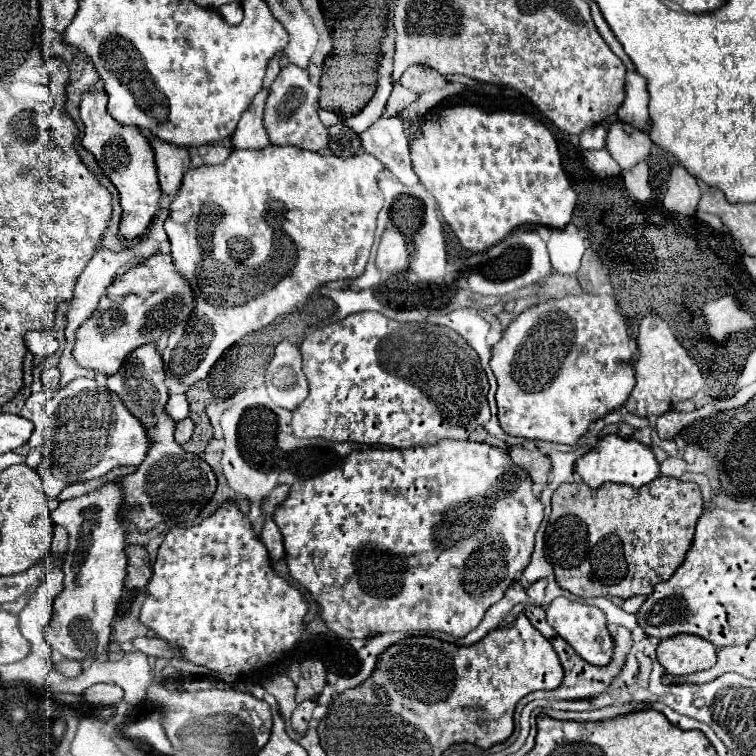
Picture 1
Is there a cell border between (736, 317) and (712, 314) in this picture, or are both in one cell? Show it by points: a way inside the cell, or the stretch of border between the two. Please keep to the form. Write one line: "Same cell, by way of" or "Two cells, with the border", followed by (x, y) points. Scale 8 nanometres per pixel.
Same cell, by way of (724, 315)

